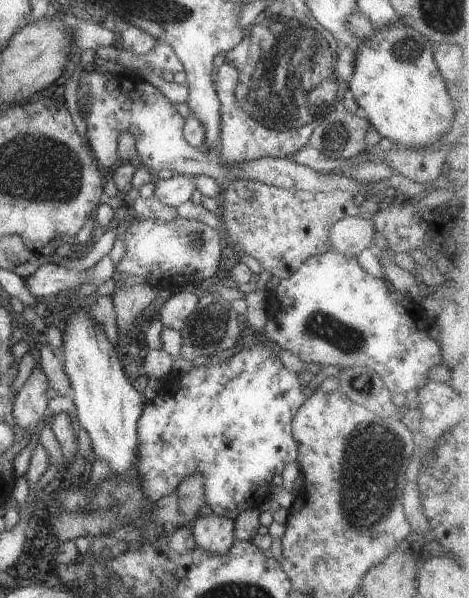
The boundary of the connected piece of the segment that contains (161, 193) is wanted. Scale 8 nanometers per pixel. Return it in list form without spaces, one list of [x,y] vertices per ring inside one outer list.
[[[183,174],[169,179],[155,179],[155,189],[152,197],[161,204],[177,208],[192,197],[197,187],[192,181],[192,176]]]

